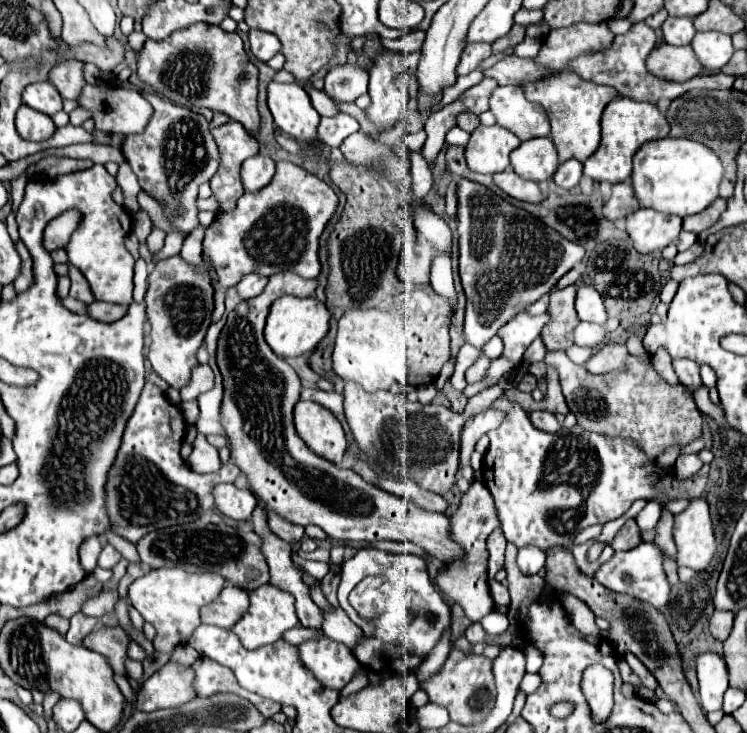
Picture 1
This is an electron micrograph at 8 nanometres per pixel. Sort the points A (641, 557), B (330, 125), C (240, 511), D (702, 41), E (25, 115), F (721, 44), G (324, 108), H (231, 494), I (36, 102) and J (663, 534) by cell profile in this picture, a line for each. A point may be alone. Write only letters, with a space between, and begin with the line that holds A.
A
B
C H
D F
E
G
I
J

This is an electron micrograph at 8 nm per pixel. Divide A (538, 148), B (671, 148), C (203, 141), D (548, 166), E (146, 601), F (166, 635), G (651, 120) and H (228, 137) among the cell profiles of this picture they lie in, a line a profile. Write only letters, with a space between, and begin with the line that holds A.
A D
B
C
E F
G
H

